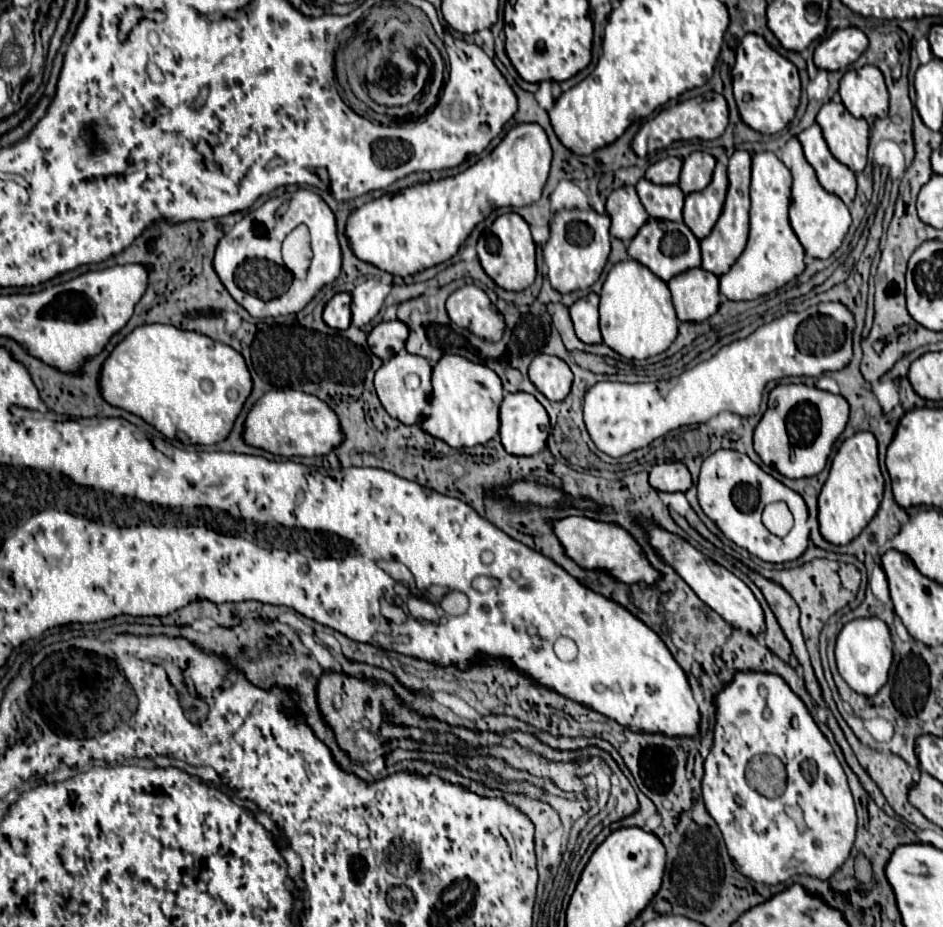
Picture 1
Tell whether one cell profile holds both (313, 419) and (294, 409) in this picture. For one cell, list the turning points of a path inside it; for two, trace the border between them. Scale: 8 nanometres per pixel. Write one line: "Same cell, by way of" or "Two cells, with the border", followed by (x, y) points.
Same cell, by way of (310, 419)

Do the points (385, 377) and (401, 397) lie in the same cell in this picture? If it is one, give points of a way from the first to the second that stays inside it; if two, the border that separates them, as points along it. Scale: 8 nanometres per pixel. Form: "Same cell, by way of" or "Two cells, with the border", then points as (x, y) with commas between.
Same cell, by way of (393, 386)

